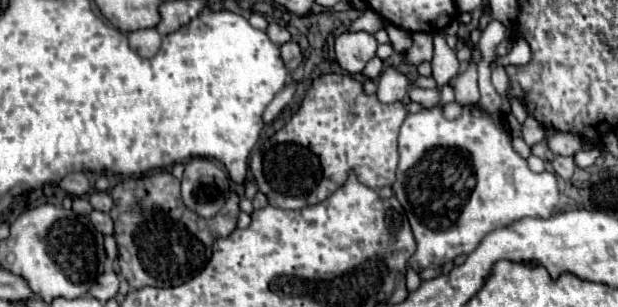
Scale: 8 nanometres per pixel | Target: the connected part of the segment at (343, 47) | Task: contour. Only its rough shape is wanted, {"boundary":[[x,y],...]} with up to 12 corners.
{"boundary":[[367,31],[335,39],[337,63],[359,75],[377,53]]}

